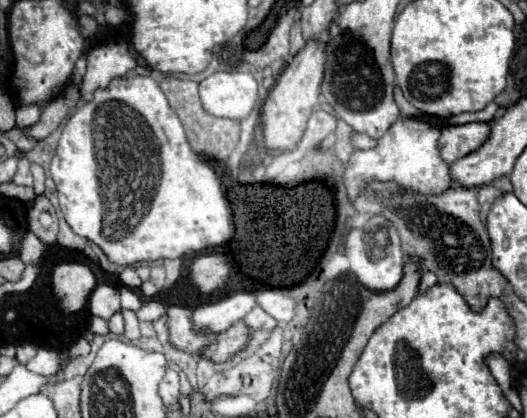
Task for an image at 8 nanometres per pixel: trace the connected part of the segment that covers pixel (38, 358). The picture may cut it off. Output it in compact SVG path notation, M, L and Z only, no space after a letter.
M40 348L38 354L26 364L26 368L34 374L40 374L40 376L54 376L56 368L60 368L60 364L58 364L58 356L54 350Z

